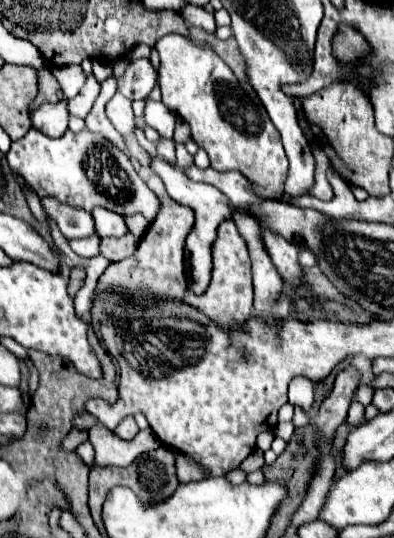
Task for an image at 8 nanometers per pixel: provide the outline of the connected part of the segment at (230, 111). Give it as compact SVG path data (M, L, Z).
M163 36L155 44L159 52L159 86L163 104L191 126L193 142L207 152L211 168L237 170L251 184L253 192L261 198L281 198L283 182L287 176L287 158L279 140L277 128L267 120L259 96L247 84L247 80L235 78L235 74L209 50L209 46L197 46L183 36Z

